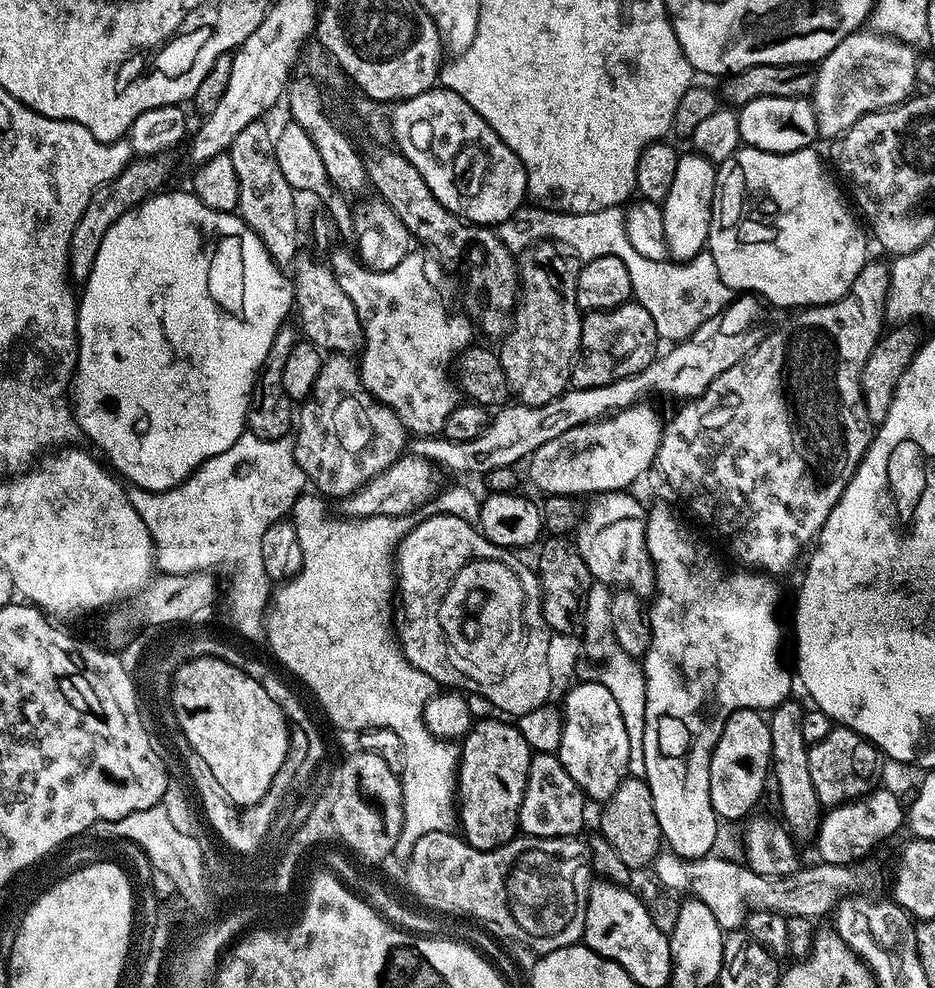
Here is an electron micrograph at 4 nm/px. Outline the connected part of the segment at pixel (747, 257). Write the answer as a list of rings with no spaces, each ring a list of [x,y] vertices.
[[[741,146],[718,165],[706,252],[718,266],[721,282],[728,288],[740,294],[755,293],[780,308],[803,310],[841,300],[850,286],[854,286],[854,278],[858,278],[862,266],[870,259],[870,236],[850,207],[837,177],[826,164],[824,169],[816,151],[810,147],[793,152],[767,152]]]

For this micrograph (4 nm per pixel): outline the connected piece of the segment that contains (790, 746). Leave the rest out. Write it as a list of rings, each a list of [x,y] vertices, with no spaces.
[[[789,698],[781,702],[778,707],[771,709],[767,717],[770,730],[770,746],[772,747],[771,779],[776,780],[776,792],[780,795],[780,810],[783,823],[797,842],[815,841],[819,830],[822,805],[818,794],[814,790],[814,781],[810,778],[810,745],[806,738],[802,738],[802,718],[806,711],[805,705],[800,705],[796,698]]]

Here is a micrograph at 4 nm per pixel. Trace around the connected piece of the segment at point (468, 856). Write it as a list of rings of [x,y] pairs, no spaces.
[[[434,832],[414,842],[413,852],[403,868],[409,890],[421,900],[420,904],[425,909],[434,913],[471,918],[484,926],[493,924],[502,935],[533,948],[536,954],[581,943],[588,891],[594,883],[592,854],[583,839],[575,836],[538,838],[518,834],[510,843],[483,852],[452,832]]]

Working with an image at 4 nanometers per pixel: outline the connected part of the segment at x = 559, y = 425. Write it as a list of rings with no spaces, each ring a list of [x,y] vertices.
[[[722,312],[718,316],[709,319],[692,333],[685,341],[681,341],[672,347],[669,352],[657,355],[652,363],[644,367],[643,372],[636,376],[628,376],[624,380],[618,382],[610,382],[606,386],[594,386],[593,388],[574,388],[569,387],[558,398],[554,398],[550,402],[546,402],[542,406],[530,406],[529,404],[521,404],[519,402],[508,402],[499,409],[489,419],[488,425],[482,430],[482,434],[478,434],[478,438],[470,438],[466,442],[454,442],[443,438],[416,438],[411,441],[410,452],[413,456],[425,456],[426,459],[432,461],[437,469],[448,472],[480,472],[486,474],[495,468],[510,468],[519,465],[525,458],[532,455],[538,450],[538,446],[542,446],[546,442],[550,442],[550,438],[558,438],[558,434],[564,434],[566,430],[570,430],[574,426],[589,424],[592,420],[603,420],[612,415],[613,412],[620,412],[623,408],[629,408],[630,405],[643,401],[647,392],[661,392],[664,396],[678,398],[677,401],[685,401],[696,399],[701,396],[706,389],[709,388],[710,382],[714,378],[718,378],[719,374],[725,373],[736,362],[740,362],[746,354],[756,349],[767,336],[767,329],[758,328],[759,325],[753,324],[748,328],[742,328],[734,334],[726,334],[722,330],[722,322],[726,315]]]

